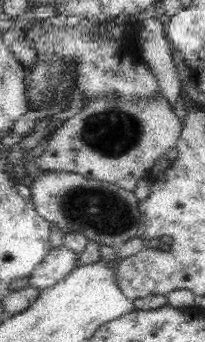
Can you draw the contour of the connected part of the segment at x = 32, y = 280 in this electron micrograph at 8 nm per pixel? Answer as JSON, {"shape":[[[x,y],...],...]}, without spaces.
{"shape":[[[66,246],[50,250],[50,253],[27,275],[28,285],[34,289],[48,289],[62,281],[76,267],[78,255]]]}

